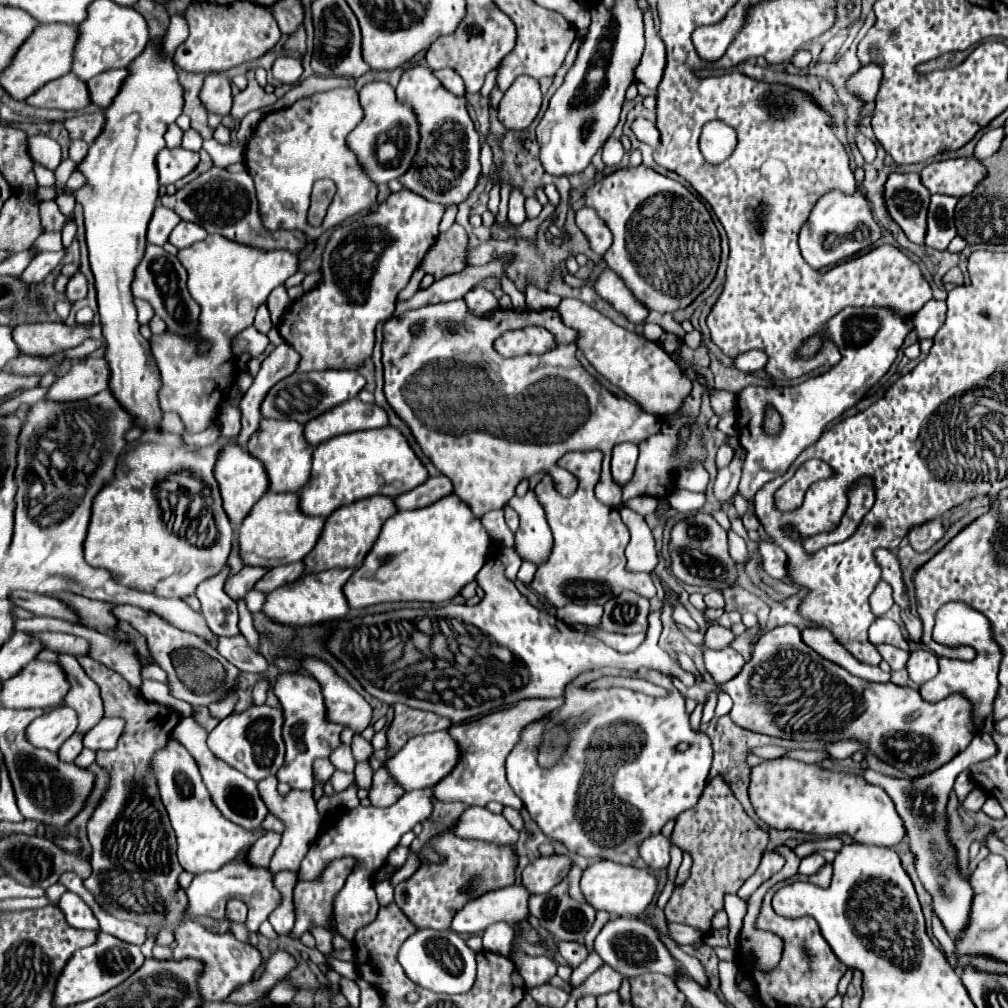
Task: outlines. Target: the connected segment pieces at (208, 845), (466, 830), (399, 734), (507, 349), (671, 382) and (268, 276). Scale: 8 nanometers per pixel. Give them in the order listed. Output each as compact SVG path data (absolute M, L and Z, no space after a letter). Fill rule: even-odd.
M171 735L167 745L159 751L155 751L153 761L149 765L149 771L153 773L161 801L169 813L171 825L177 833L177 857L185 871L191 873L205 873L205 871L217 871L225 863L233 861L237 853L245 847L255 843L257 833L245 833L235 823L223 819L219 809L213 805L209 791L203 787L203 779L199 775L197 763L191 759L189 751Z
M469 807L455 823L455 831L461 837L485 839L497 845L515 845L519 833L503 815L493 815L485 807Z
M395 703L393 707L395 707L395 719L391 723L391 729L387 731L389 755L393 755L401 745L405 745L415 735L443 731L451 725L449 719L445 719L437 713L405 707L403 703Z
M531 325L524 329L508 331L495 341L495 349L503 357L543 355L557 347L555 337L545 328Z
M575 298L562 299L557 310L563 315L565 325L577 331L575 345L583 351L585 359L597 369L597 373L633 397L643 411L657 417L669 417L683 407L685 397L691 393L691 381L659 343L625 331L593 307Z
M209 235L207 239L181 249L177 253L177 257L181 259L183 267L189 273L189 293L191 297L199 303L201 307L201 315L199 315L199 325L197 325L197 335L187 337L187 335L177 335L177 333L159 333L159 335L151 335L149 345L151 345L151 353L155 357L155 363L159 367L159 371L163 373L163 389L159 389L159 405L161 411L173 411L179 415L179 419L185 425L187 433L199 433L205 431L217 417L217 409L219 403L229 399L229 393L235 385L237 379L237 359L233 355L231 349L231 341L237 333L241 333L243 329L253 325L253 317L255 311L261 303L265 303L267 295L285 283L287 277L291 277L293 273L297 273L299 265L297 265L297 255L289 253L289 251L257 251L239 243L233 243L229 239L221 239L219 235ZM201 343L209 343L209 349L205 353L199 351Z

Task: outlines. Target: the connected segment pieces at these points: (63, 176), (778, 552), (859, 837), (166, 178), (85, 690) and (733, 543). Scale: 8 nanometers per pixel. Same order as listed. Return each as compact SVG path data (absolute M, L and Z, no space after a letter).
M70 158L62 160L60 165L54 171L56 184L61 189L67 182L68 178L72 174L76 167L76 163L73 162Z
M747 531L749 539L753 541L759 541L759 551L761 551L761 557L763 557L763 569L773 577L773 579L785 579L785 563L787 563L787 555L783 553L781 547L777 547L775 543L771 543L769 539L767 541L761 541L757 531Z
M791 759L767 761L763 765L753 767L749 797L757 811L757 815L765 821L769 829L795 829L803 833L817 835L849 835L853 841L881 847L895 847L905 837L905 825L891 801L891 797L877 785L869 785L861 775L847 775L829 769L821 769L817 765L807 765Z
M183 147L177 149L163 149L157 155L157 169L159 169L159 183L167 187L169 183L179 181L181 177L189 175L199 163L199 153L187 151Z
M59 653L57 663L61 665L67 681L69 693L65 695L65 705L77 711L79 731L89 731L103 717L103 701L99 697L99 687L87 677L83 667L77 663L77 657L71 653Z
M727 531L727 537L729 537L729 555L731 555L737 563L745 563L745 561L749 561L745 541L743 541L737 533L733 533L733 531Z

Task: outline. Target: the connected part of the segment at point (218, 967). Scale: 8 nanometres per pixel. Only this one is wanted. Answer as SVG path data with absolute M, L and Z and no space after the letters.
M191 919L181 923L181 927L177 927L175 931L177 947L173 951L173 959L181 961L185 957L191 957L203 965L203 971L197 977L197 989L203 1001L225 1001L239 985L249 983L255 971L263 965L261 951L255 945L251 945L249 941L237 941L233 937L230 930L224 934L216 934L193 923Z

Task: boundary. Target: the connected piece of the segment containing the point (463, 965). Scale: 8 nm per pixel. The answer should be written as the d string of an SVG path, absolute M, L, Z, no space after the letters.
M419 929L399 949L399 963L411 981L429 991L449 993L449 995L467 993L473 987L475 957L477 953L471 947L467 947L465 939L451 929L449 931Z

